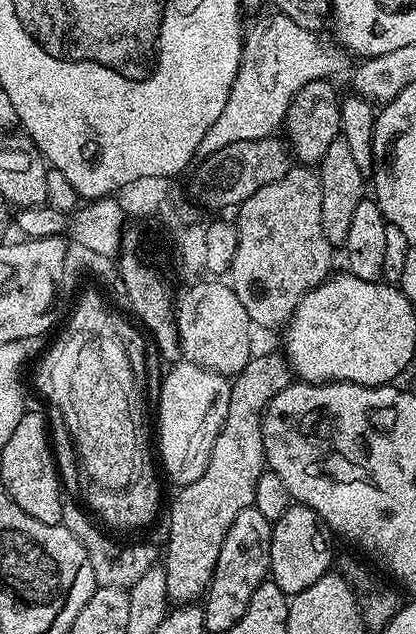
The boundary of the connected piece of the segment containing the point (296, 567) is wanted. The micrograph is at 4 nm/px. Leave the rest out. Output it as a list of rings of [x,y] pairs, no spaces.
[[[292,503],[279,521],[272,525],[272,547],[270,548],[270,577],[287,595],[312,587],[316,579],[331,572],[336,553],[330,550],[332,534],[330,528],[318,518],[316,511],[307,505]]]

